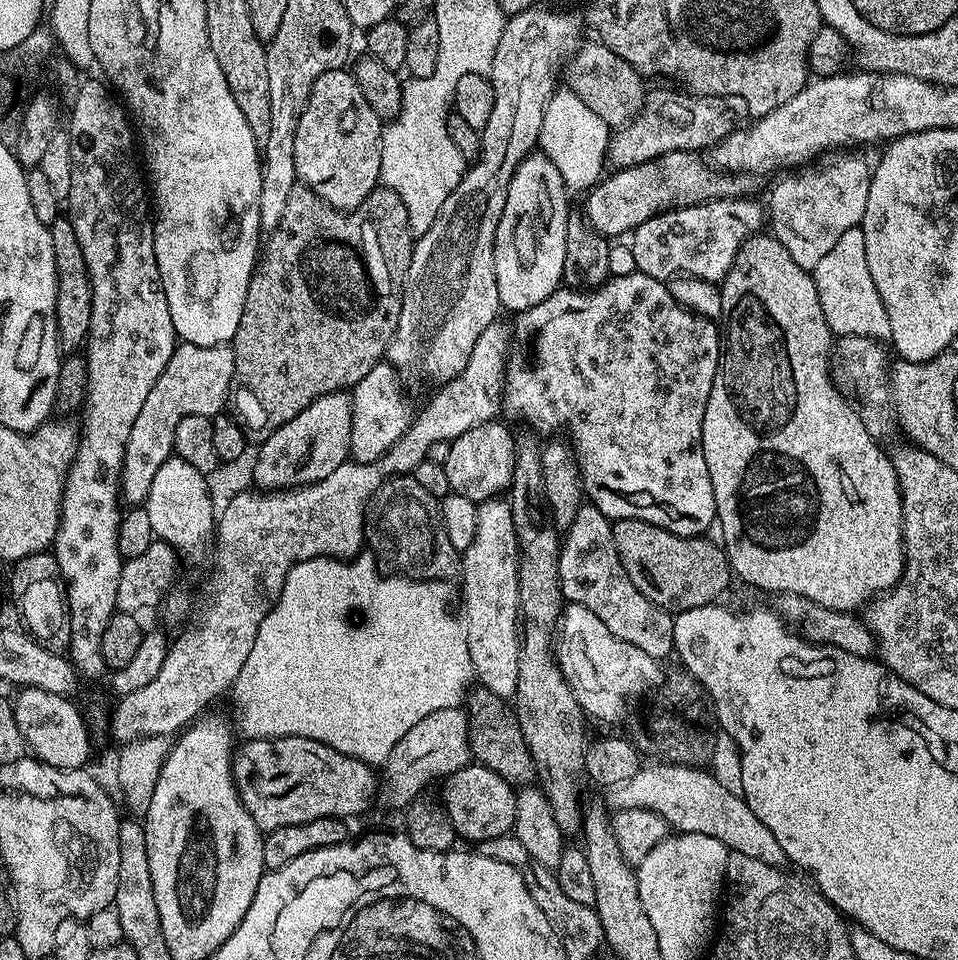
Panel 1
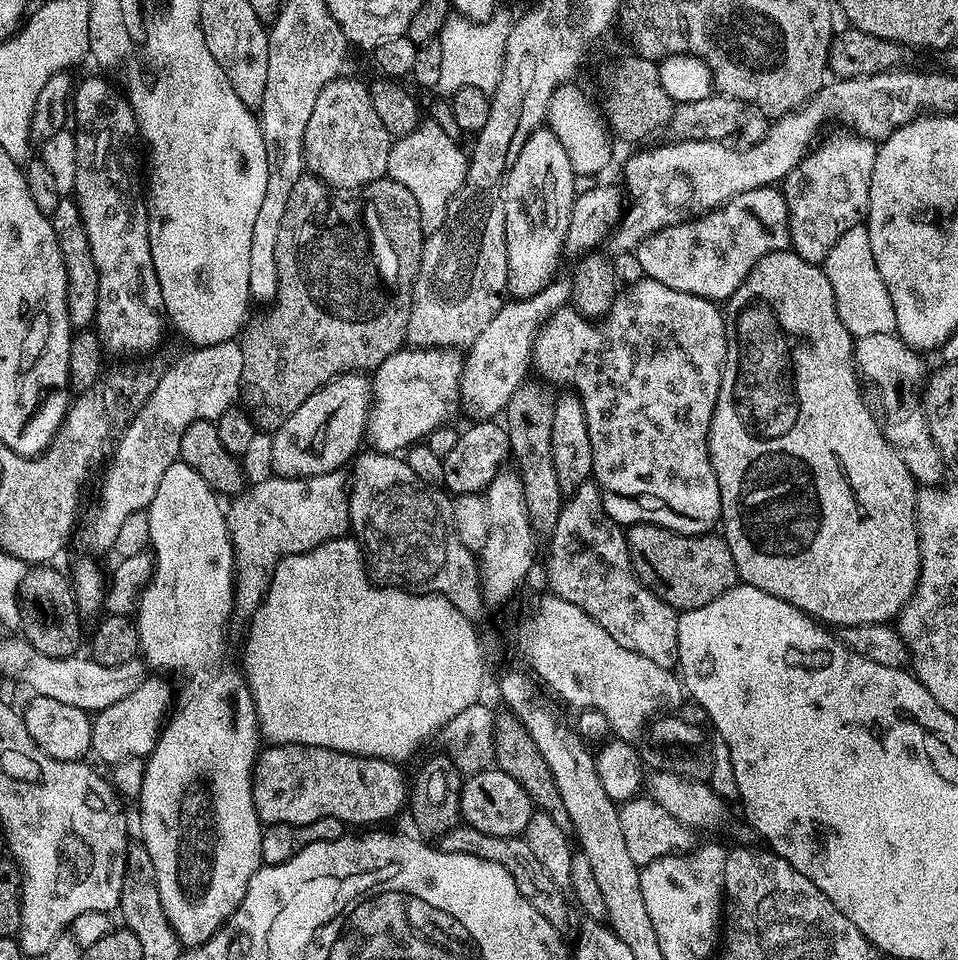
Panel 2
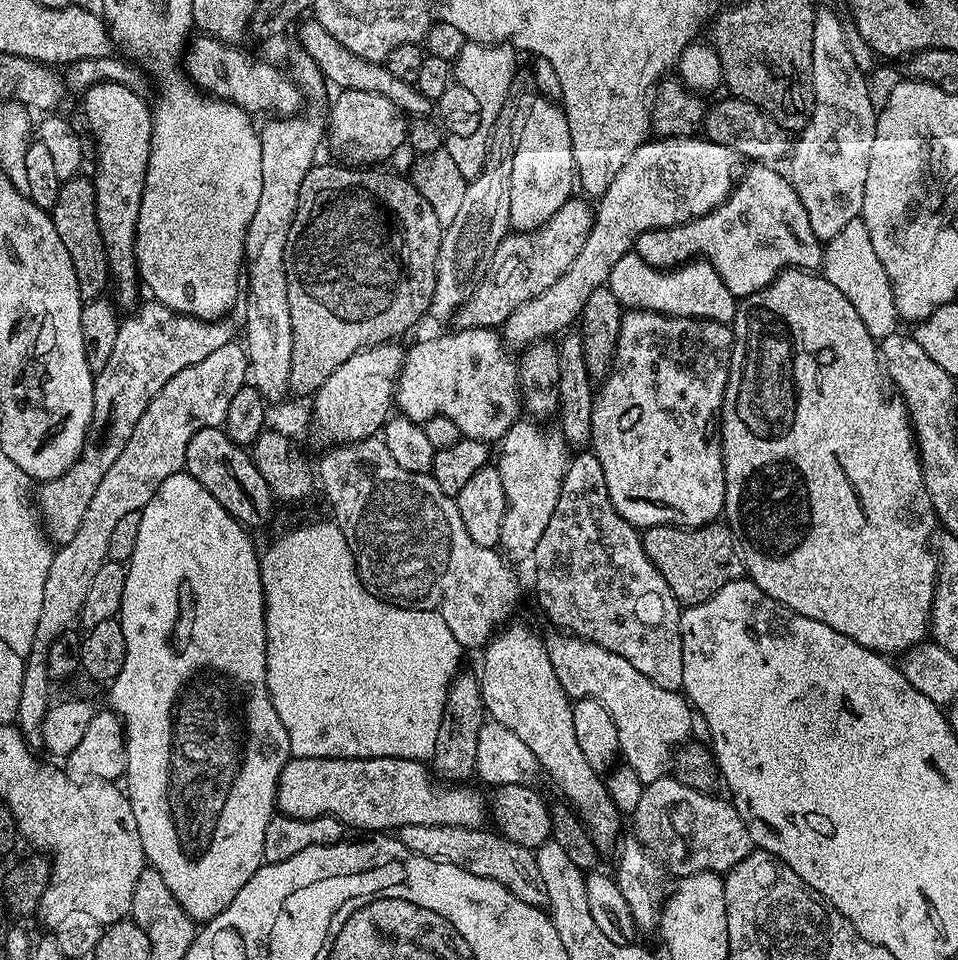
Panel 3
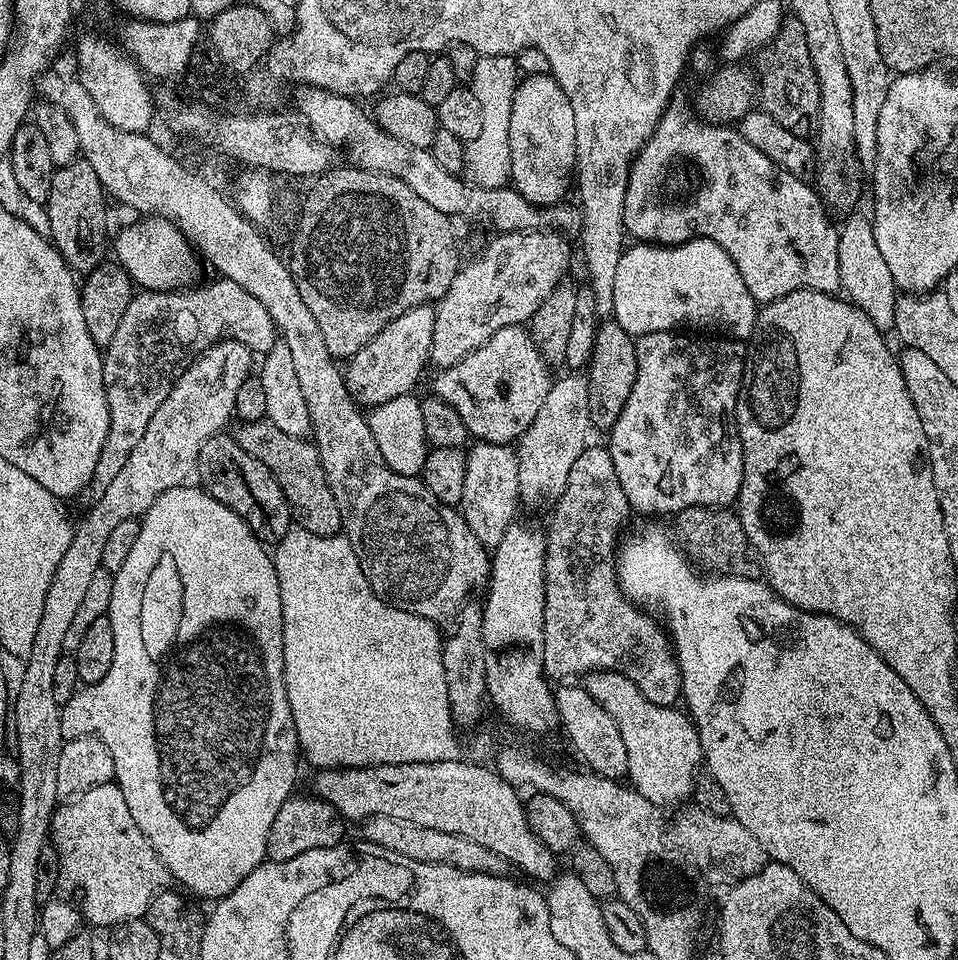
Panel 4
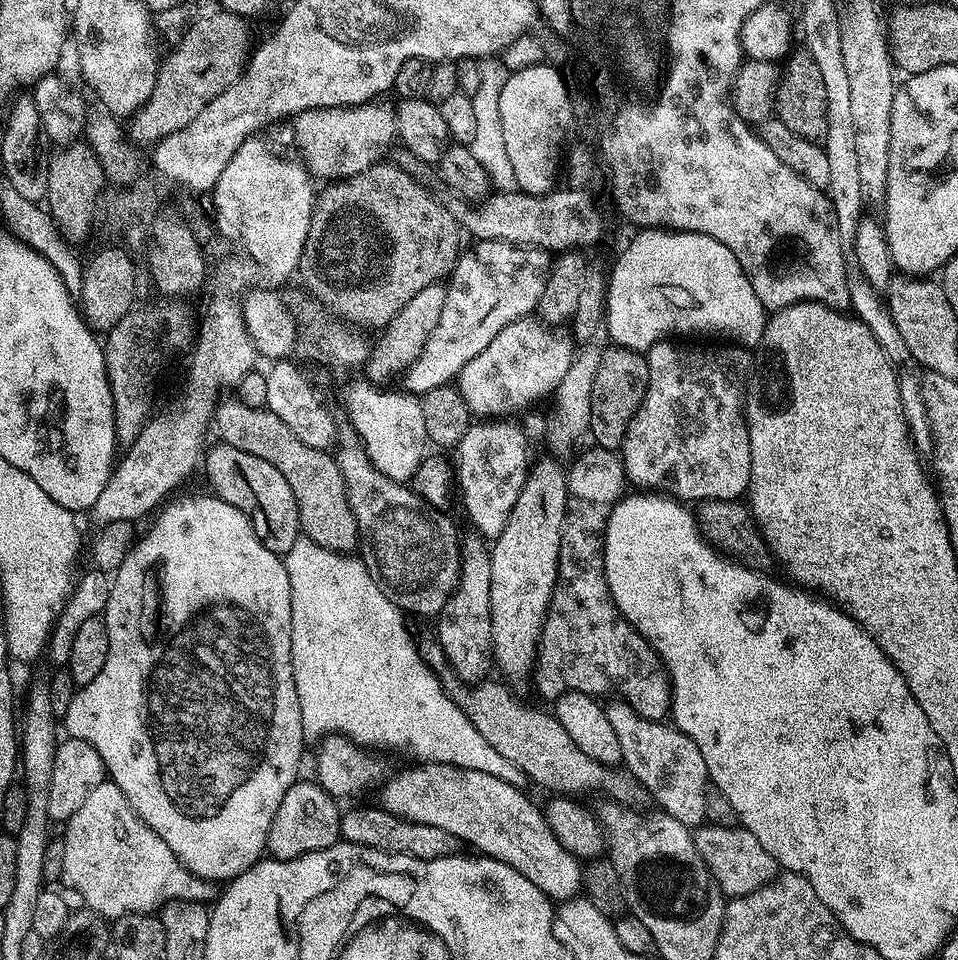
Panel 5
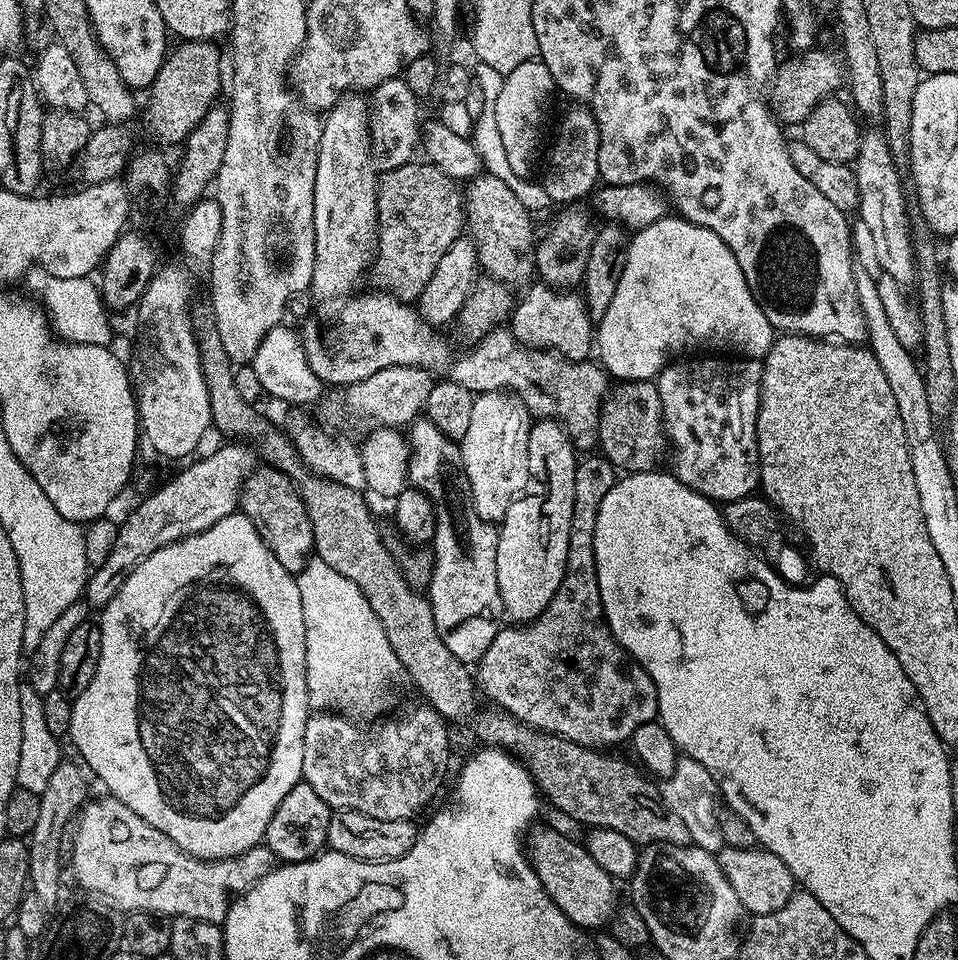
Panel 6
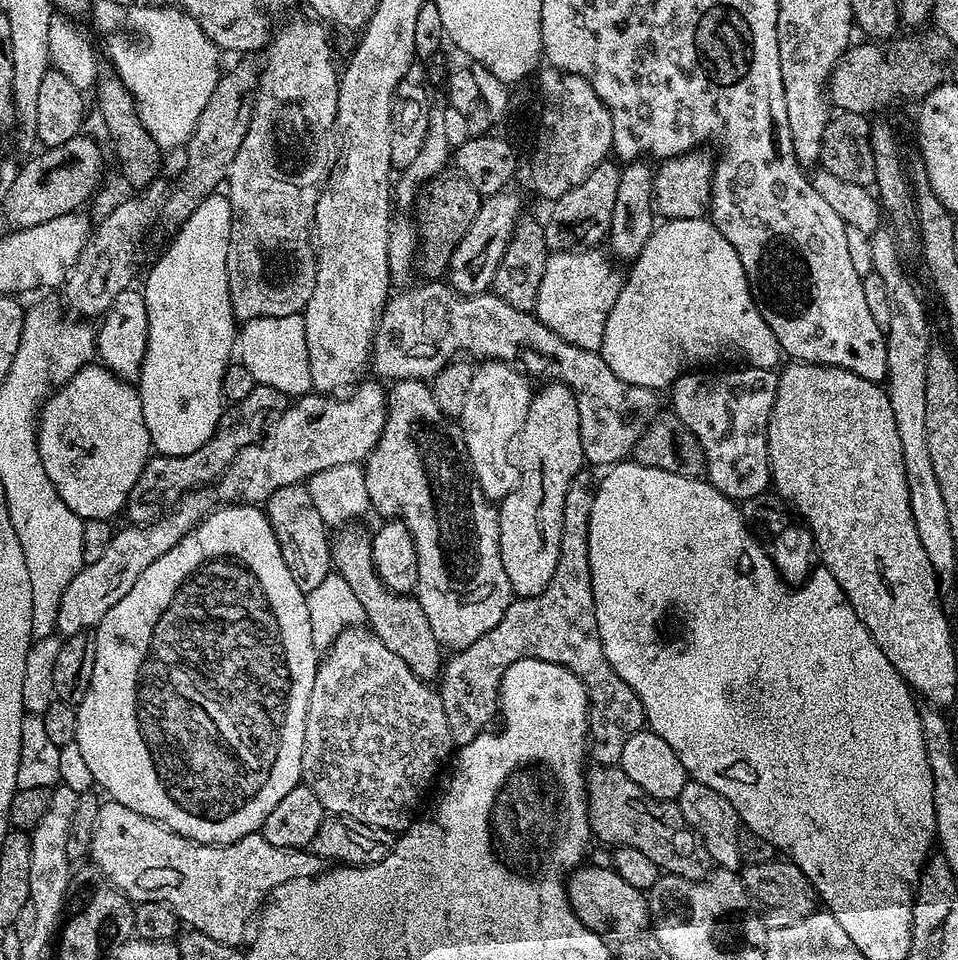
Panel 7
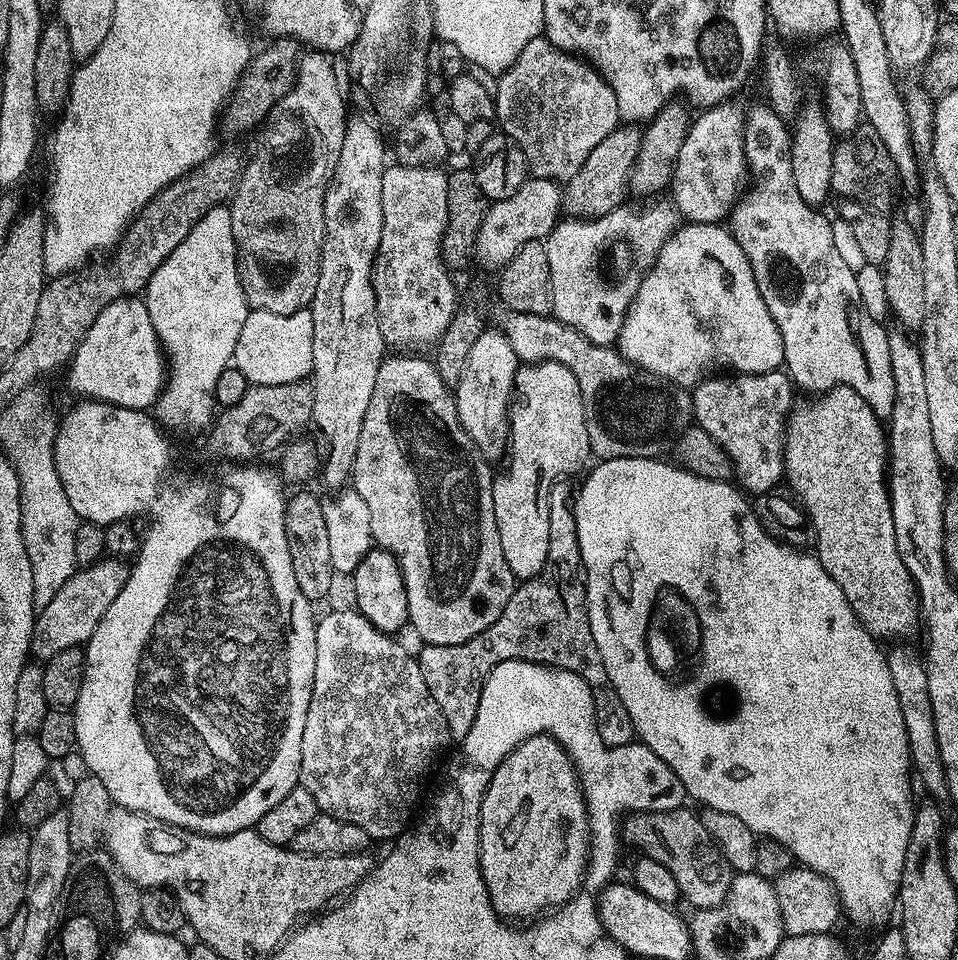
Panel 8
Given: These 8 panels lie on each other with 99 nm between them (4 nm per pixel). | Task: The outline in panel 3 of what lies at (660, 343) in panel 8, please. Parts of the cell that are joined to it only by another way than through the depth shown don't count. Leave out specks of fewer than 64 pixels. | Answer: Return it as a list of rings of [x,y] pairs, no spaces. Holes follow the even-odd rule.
[[[633,250],[627,252],[622,258],[618,258],[618,262],[614,262],[614,270],[610,270],[610,278],[606,286],[625,309],[672,310],[675,309],[672,307],[676,304],[676,280],[684,280],[683,315],[727,325],[731,325],[735,321],[738,297],[726,286],[726,282],[718,274],[718,270],[714,270],[714,266],[704,258],[690,260],[678,268],[665,270],[647,264]]]

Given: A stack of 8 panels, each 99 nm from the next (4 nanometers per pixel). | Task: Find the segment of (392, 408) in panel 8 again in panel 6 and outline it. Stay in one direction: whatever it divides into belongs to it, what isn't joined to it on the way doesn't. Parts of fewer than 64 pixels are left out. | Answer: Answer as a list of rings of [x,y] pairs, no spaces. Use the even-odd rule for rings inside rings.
[[[426,418],[413,420],[406,435],[408,437],[407,483],[426,493],[432,505],[436,507],[436,529],[430,541],[432,577],[426,595],[434,610],[434,622],[438,626],[438,634],[442,634],[442,642],[446,642],[446,650],[450,650],[450,654],[454,654],[454,658],[458,658],[463,664],[472,666],[480,661],[482,654],[486,654],[486,650],[492,646],[505,619],[502,594],[498,594],[498,528],[497,525],[478,518],[478,510],[474,510],[470,482],[462,466],[459,443],[446,438],[446,434],[442,434],[442,430],[438,430],[438,426],[434,426],[434,422]]]

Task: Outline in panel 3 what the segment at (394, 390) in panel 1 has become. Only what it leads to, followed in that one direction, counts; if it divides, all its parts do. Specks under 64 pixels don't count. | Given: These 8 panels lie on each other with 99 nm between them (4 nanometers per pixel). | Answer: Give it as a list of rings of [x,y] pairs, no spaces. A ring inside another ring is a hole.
[[[462,328],[453,331],[453,336],[432,336],[429,340],[420,340],[411,349],[407,349],[404,365],[400,371],[400,381],[396,383],[395,407],[408,419],[423,422],[435,416],[445,416],[453,420],[458,426],[461,437],[469,440],[482,440],[485,442],[499,442],[503,440],[506,430],[514,426],[516,420],[521,419],[522,405],[520,402],[520,370],[518,360],[510,351],[509,345],[502,339],[501,333],[496,328]]]

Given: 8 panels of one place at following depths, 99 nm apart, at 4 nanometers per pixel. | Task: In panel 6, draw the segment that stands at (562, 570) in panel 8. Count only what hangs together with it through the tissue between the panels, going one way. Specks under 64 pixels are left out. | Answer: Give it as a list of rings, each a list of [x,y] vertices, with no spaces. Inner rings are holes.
[[[602,454],[585,456],[588,457],[585,460],[583,457],[577,463],[574,474],[574,514],[562,582],[554,598],[550,598],[550,606],[542,610],[538,619],[519,626],[501,627],[492,646],[486,650],[486,654],[482,654],[482,658],[475,665],[474,679],[479,691],[483,695],[485,692],[493,700],[491,703],[497,709],[507,712],[509,716],[517,716],[522,723],[529,724],[531,728],[538,728],[541,732],[564,736],[570,742],[580,744],[584,748],[599,749],[604,746],[600,744],[631,741],[638,726],[656,720],[658,698],[650,674],[646,674],[644,668],[626,655],[619,642],[612,636],[604,617],[604,607],[598,590],[592,535],[598,510],[602,506],[602,498],[606,498],[606,494],[610,494],[610,490],[616,485],[618,469]]]

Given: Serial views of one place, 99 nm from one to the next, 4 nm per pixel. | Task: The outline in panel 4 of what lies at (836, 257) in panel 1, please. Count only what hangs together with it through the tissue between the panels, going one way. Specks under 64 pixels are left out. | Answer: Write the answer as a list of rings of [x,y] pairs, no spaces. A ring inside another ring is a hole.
[[[860,210],[853,211],[843,217],[844,225],[839,225],[838,231],[838,274],[840,275],[840,288],[843,295],[851,300],[856,307],[861,308],[878,326],[882,333],[891,333],[894,329],[894,306],[898,289],[894,278],[890,278],[890,269],[878,251],[878,242],[874,238],[871,219],[865,217]]]

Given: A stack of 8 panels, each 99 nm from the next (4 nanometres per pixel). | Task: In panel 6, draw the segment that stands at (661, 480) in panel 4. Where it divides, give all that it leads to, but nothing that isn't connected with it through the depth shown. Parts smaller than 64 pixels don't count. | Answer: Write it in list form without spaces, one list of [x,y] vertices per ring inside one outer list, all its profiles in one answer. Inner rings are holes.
[[[692,358],[673,359],[654,380],[662,398],[664,434],[677,452],[670,471],[709,500],[727,502],[751,496],[760,488],[756,419],[764,365],[747,358],[688,359]]]

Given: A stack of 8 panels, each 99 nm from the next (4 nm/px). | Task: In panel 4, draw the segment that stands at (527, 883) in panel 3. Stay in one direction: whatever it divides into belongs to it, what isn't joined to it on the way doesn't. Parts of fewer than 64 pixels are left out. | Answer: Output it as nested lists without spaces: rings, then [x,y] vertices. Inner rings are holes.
[[[386,814],[372,816],[363,821],[363,839],[374,846],[382,846],[382,850],[394,850],[394,854],[402,854],[402,858],[414,858],[414,862],[427,864],[445,864],[463,872],[489,872],[491,876],[502,876],[509,871],[510,865],[494,850],[486,850],[486,846],[474,842],[474,838],[462,838],[462,834],[446,834],[446,830],[430,830],[430,826],[418,826],[414,822],[402,822],[402,818],[390,818]]]

